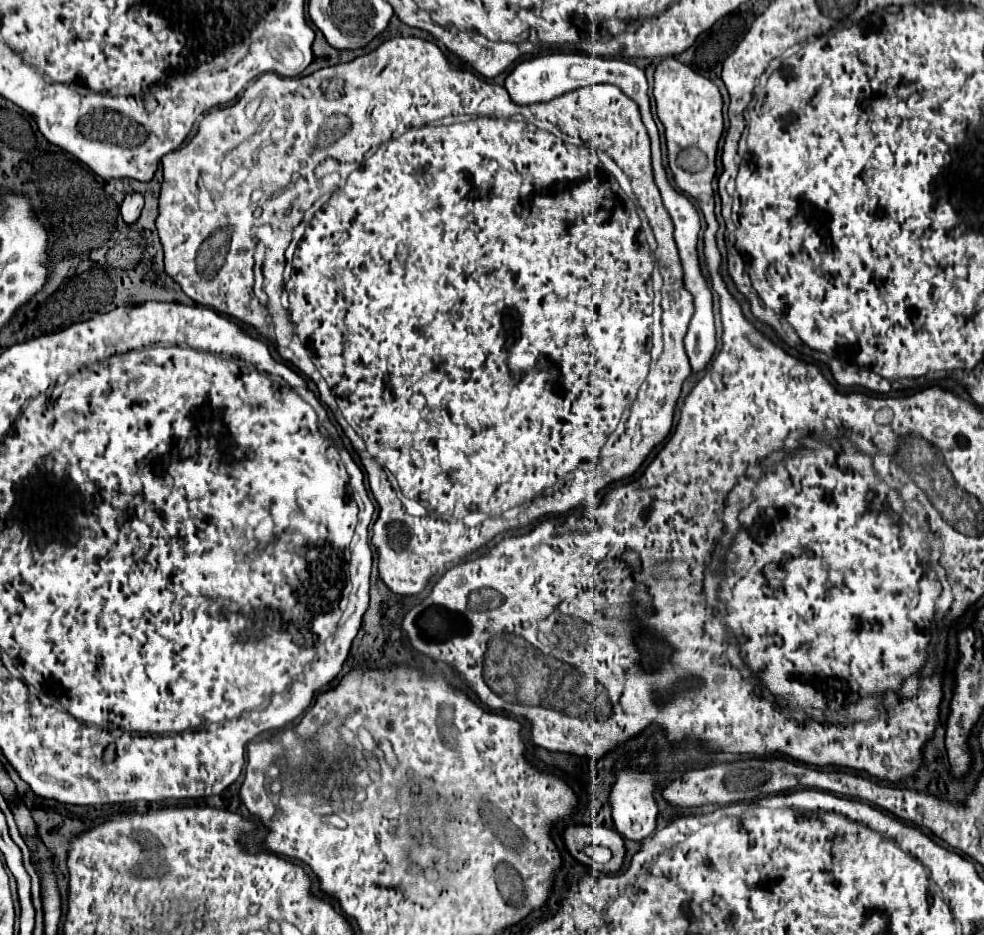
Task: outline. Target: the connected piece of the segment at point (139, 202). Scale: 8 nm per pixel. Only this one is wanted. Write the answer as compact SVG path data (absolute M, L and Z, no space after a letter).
M136 191L126 193L126 197L122 201L122 209L120 209L122 211L122 219L126 223L134 223L140 217L142 207L144 207L144 197L140 193L136 193Z

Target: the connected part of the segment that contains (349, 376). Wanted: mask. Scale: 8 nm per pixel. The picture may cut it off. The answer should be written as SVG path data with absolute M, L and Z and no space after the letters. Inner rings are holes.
M394 37L394 39L384 41L380 47L376 47L374 51L370 51L370 53L366 53L366 55L360 55L360 57L348 61L348 63L338 63L338 65L334 65L334 67L326 67L326 69L314 71L312 75L306 75L306 77L284 79L284 77L272 75L272 73L260 75L260 79L256 79L252 85L248 85L248 89L244 91L244 95L242 95L234 105L222 107L222 109L214 109L212 113L208 113L208 115L200 121L200 129L198 129L198 133L192 137L192 141L190 141L188 145L184 145L182 149L168 153L168 155L162 159L162 165L164 165L164 181L162 181L162 191L160 191L160 215L158 215L158 219L156 219L156 229L158 229L158 235L160 235L162 247L164 247L164 267L166 267L166 273L168 273L176 283L180 283L182 291L184 291L194 303L198 303L198 305L206 305L206 307L210 307L210 309L214 309L214 311L218 311L218 313L230 315L230 317L234 317L234 319L238 319L238 321L244 321L244 323L252 325L262 337L266 336L268 329L266 323L268 311L266 311L265 307L280 308L280 300L284 293L284 288L288 293L290 303L288 311L293 324L294 333L298 335L300 341L302 341L302 345L310 351L310 357L300 359L292 353L292 349L288 348L288 344L292 341L294 335L292 327L290 328L290 333L280 339L282 340L280 341L282 345L278 347L277 352L282 355L282 359L294 363L302 373L306 373L306 375L318 385L318 389L320 389L320 401L326 403L326 405L332 409L336 421L342 425L346 437L352 441L354 451L360 455L360 461L362 461L362 465L364 465L364 469L366 469L366 473L368 473L370 489L372 489L374 499L378 501L378 507L380 507L380 515L378 515L378 519L376 519L376 523L374 523L374 537L372 537L372 543L376 545L376 551L378 551L378 571L380 571L380 579L388 585L390 591L394 591L394 593L398 593L398 595L416 595L416 593L420 593L420 591L428 585L428 581L430 581L432 575L444 573L448 567L456 565L462 557L466 557L466 555L470 555L472 551L476 551L478 547L486 545L494 535L508 530L515 530L519 528L520 525L524 525L524 523L528 525L528 523L532 523L532 521L536 521L538 517L548 515L548 513L564 513L564 511L570 511L570 509L578 507L580 503L584 503L586 507L594 507L594 505L596 505L594 501L596 501L596 495L598 495L600 489L604 489L604 487L606 487L608 483L612 483L612 481L618 481L618 479L624 479L624 477L632 475L632 473L642 465L642 461L648 457L648 453L650 453L658 443L662 443L664 437L670 433L670 429L672 429L672 417L674 417L674 407L676 407L676 401L678 401L678 397L680 397L682 383L686 381L686 377L688 377L690 371L692 371L692 369L690 369L690 363L688 363L688 357L686 357L686 353L684 353L682 339L684 339L684 335L686 335L686 329L688 329L690 317L692 317L692 313L694 313L694 307L692 307L692 295L690 295L688 291L684 291L684 285L682 285L682 267L680 267L678 249L676 249L676 243L674 243L674 237L672 237L672 223L670 223L670 217L668 217L664 205L662 205L658 187L654 185L652 167L650 167L650 139L648 139L648 135L646 135L646 127L644 127L644 123L642 123L642 119L640 119L640 111L638 111L636 103L634 103L632 99L628 99L628 95L624 95L616 85L608 85L608 83L590 85L590 87L584 87L584 89L568 91L568 95L560 95L560 99L552 99L552 103L534 103L534 105L520 106L516 105L516 103L510 99L508 91L506 91L504 87L494 85L494 83L488 83L486 79L478 77L476 73L472 73L472 71L468 71L468 69L464 69L464 67L454 65L454 63L438 49L438 45L434 45L434 43L430 43L430 41L424 41L424 39L418 39L418 37ZM342 115L348 119L348 121L346 121L346 127L344 127L344 125L332 125L332 119L342 117ZM285 265L287 266L285 273L290 275L290 278L286 282L284 282L283 278ZM261 287L263 287L267 295L266 305L262 305L255 296L260 295Z

